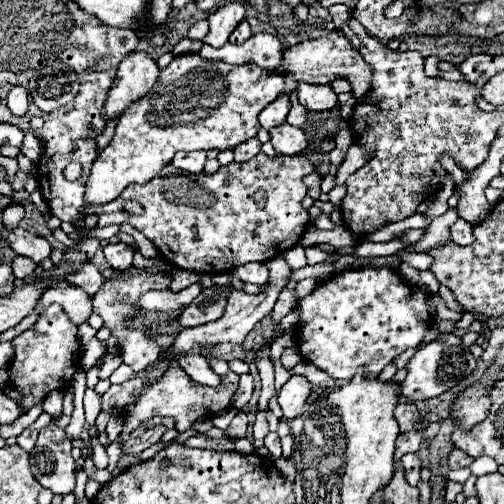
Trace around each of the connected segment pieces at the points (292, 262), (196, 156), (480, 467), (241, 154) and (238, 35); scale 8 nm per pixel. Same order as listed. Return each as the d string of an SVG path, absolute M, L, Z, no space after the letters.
M295 246L291 250L285 252L285 260L289 262L289 266L295 270L295 268L301 268L303 266L303 246Z
M195 150L195 152L177 152L177 156L173 158L173 166L179 170L185 170L189 174L201 174L203 166L205 166L207 154L203 150Z
M481 456L481 458L475 458L473 464L471 464L471 472L475 476L483 476L483 474L491 474L491 472L497 472L497 462L489 456Z
M251 138L251 140L235 146L233 152L235 152L235 162L247 162L261 152L261 142L257 138Z
M243 20L243 22L241 22L237 28L235 28L235 32L231 34L229 42L233 42L233 44L241 44L241 42L245 42L249 36L251 36L249 24L247 24L247 20Z

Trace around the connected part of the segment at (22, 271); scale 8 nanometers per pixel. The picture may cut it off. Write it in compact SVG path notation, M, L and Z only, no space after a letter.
M13 256L13 260L11 260L11 268L13 268L15 278L27 278L27 276L31 276L35 266L37 264L33 260L23 258L23 256Z

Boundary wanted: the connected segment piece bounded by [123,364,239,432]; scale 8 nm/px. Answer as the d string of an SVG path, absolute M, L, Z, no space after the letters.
M173 364L173 368L169 368L169 372L165 372L165 376L161 376L161 380L155 380L145 392L141 392L137 404L123 410L123 420L125 420L123 430L133 430L153 416L171 416L177 420L177 432L185 432L191 428L191 424L195 420L213 418L219 412L227 410L231 406L233 394L237 392L237 386L239 386L239 374L235 374L235 372L225 374L221 378L221 384L217 388L213 388L213 386L203 386L203 384L189 380L189 376L185 376L183 368L179 364Z

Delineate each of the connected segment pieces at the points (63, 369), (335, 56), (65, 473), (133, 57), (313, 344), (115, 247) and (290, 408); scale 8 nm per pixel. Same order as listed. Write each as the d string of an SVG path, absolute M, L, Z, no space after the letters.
M51 304L37 320L31 330L25 330L17 338L13 338L13 362L9 366L9 380L11 386L23 394L21 406L31 408L33 404L41 402L49 392L65 386L71 382L77 370L77 356L79 356L79 340L77 340L77 324L69 320L59 304Z
M335 30L329 32L317 40L307 40L295 46L285 48L283 52L285 60L281 62L281 68L269 70L269 74L293 74L295 82L309 82L309 84L331 84L335 78L345 78L351 82L355 96L361 100L365 92L369 92L369 78L371 78L371 66L361 58L361 54L349 44L349 40L343 36L343 32Z
M49 424L39 432L37 444L31 450L31 472L43 488L49 488L53 494L69 494L75 490L75 460L71 456L71 440L67 440L65 430Z
M145 52L129 54L117 68L115 80L107 92L105 100L105 120L119 118L129 104L141 100L159 76L159 68L155 60L151 60Z
M345 268L335 272L317 288L299 300L299 322L297 322L297 336L299 336L299 352L301 356L315 364L317 368L325 370L329 376L337 380L349 382L357 368L365 368L365 378L377 378L381 370L403 350L417 348L431 326L431 312L427 304L427 294L403 282L399 272L391 268Z
M119 242L119 244L107 244L103 248L103 254L105 254L105 260L109 262L109 266L113 270L129 270L133 266L133 248Z
M291 376L279 390L279 406L285 418L297 418L303 414L303 406L311 394L311 384L303 376Z

